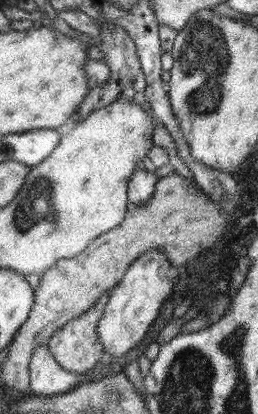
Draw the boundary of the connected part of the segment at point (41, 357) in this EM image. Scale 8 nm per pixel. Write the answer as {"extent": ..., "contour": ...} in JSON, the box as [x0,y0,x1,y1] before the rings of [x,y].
{"extent":[29,346,99,398],"contour":[[[38,346],[29,364],[31,395],[38,398],[52,398],[72,391],[86,381],[99,378],[98,371],[75,374],[58,365],[47,346]]]}

